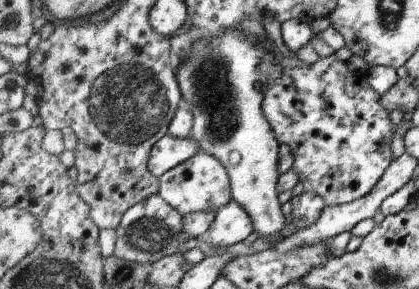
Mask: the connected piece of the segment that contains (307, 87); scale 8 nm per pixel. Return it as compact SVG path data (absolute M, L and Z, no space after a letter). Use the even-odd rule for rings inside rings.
M336 54L319 58L315 64L282 69L280 78L270 86L262 104L263 114L277 136L279 145L289 146L294 164L292 170L303 185L303 192L315 193L325 201L326 207L351 203L369 194L373 186L391 165L391 138L393 124L380 102L380 95L367 81L367 72L351 72L346 62L341 62Z

